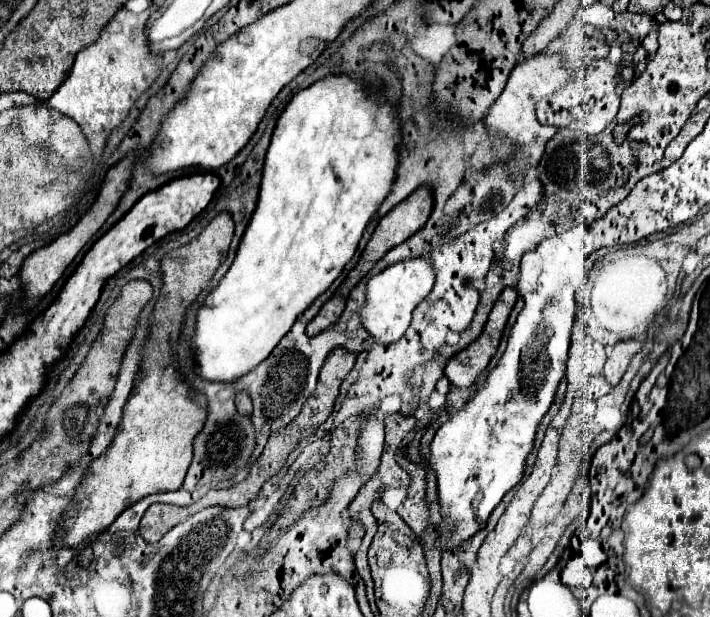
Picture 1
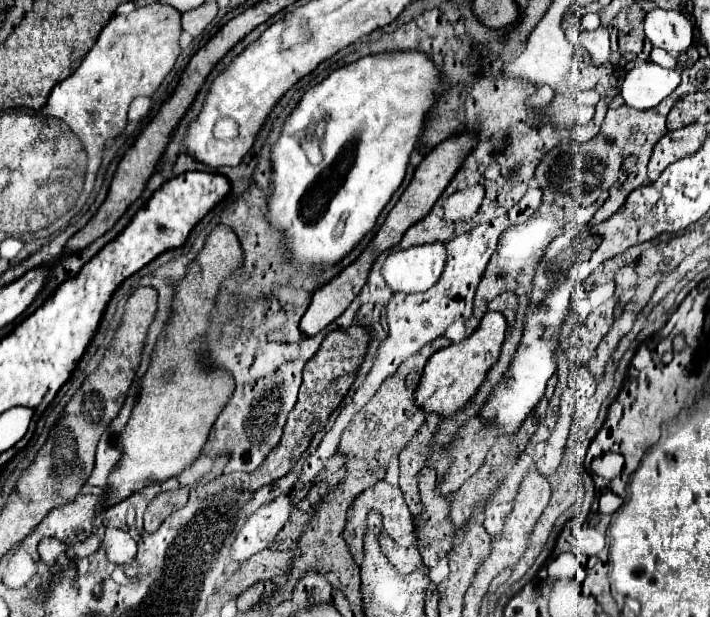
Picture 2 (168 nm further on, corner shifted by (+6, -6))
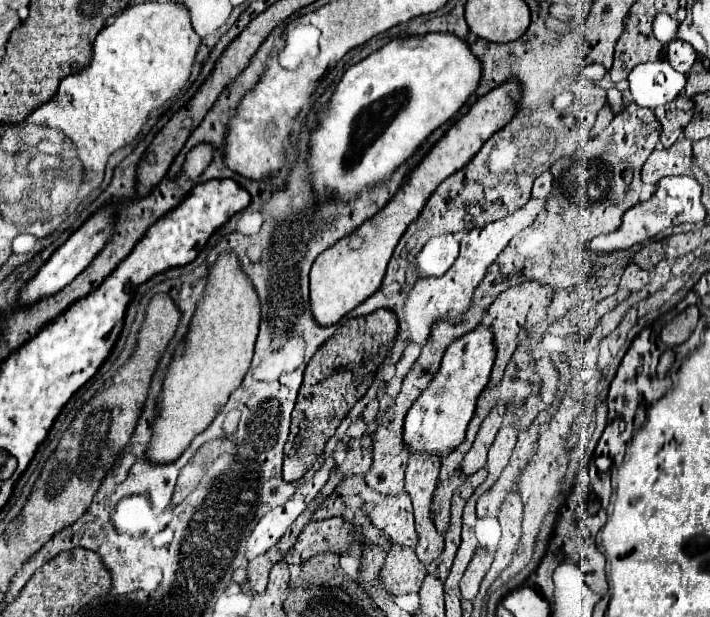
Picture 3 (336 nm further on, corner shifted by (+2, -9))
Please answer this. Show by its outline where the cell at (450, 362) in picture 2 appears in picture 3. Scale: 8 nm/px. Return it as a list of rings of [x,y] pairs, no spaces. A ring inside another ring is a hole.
[[[482,324],[448,346],[438,374],[414,402],[404,420],[404,444],[412,454],[444,458],[458,444],[462,444],[468,422],[476,408],[476,400],[490,380],[494,358],[496,352],[492,344],[492,332]]]

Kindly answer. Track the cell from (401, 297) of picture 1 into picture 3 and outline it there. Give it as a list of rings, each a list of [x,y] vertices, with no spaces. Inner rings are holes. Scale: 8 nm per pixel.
[[[444,234],[432,238],[416,258],[416,270],[420,278],[426,276],[442,276],[458,258],[460,236],[458,234]]]

